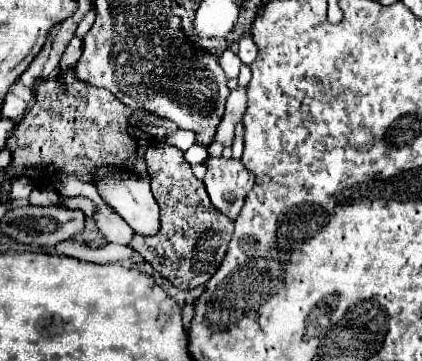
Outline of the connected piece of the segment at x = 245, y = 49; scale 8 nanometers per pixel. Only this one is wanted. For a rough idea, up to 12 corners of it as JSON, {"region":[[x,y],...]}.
{"region":[[251,37],[239,39],[237,55],[243,65],[251,65],[257,45]]}

